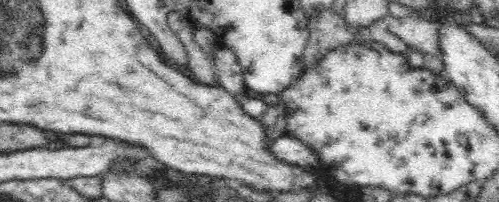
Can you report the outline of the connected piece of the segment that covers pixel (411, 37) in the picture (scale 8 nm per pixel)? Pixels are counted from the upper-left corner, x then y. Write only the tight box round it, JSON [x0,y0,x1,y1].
[386,16,437,54]

